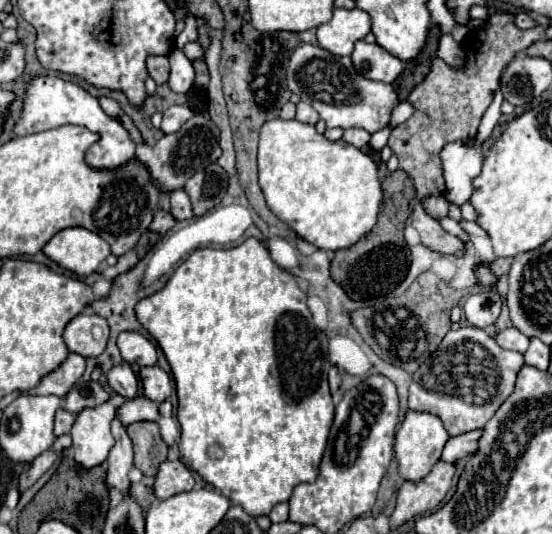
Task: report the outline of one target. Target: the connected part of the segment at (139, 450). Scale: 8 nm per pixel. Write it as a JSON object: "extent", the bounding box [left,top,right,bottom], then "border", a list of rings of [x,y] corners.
{"extent":[126,422,168,476],"border":[[[136,422],[126,428],[134,444],[134,466],[144,476],[156,476],[158,466],[166,460],[168,446],[160,436],[156,422]]]}

